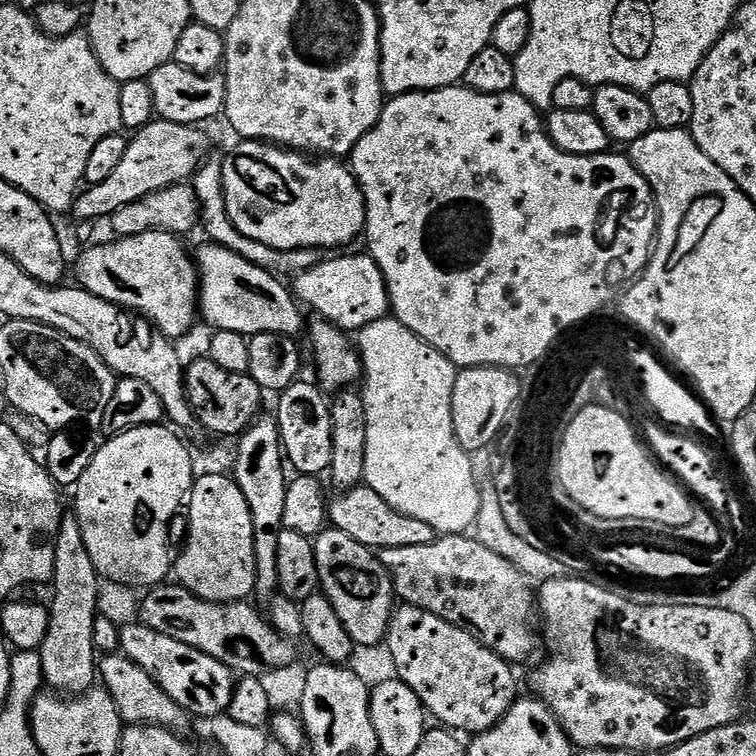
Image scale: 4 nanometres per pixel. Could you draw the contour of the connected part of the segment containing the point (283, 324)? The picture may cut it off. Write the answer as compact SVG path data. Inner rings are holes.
M204 242L194 256L200 290L198 312L222 332L237 332L243 336L257 336L263 332L299 337L305 331L306 319L301 305L283 279L254 266L246 258L226 250L220 244ZM301 312L301 313L300 313Z

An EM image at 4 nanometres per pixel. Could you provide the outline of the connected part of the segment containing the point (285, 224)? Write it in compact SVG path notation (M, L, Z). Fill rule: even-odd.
M246 140L237 145L229 156L223 157L224 193L226 210L234 226L246 234L246 238L254 238L254 242L262 242L262 246L283 252L299 248L340 250L343 244L352 244L359 236L361 239L366 222L366 202L356 175L347 163L336 158L313 158L299 150L262 140Z

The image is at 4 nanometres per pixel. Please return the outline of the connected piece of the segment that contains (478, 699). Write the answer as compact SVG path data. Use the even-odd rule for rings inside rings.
M400 606L393 611L392 621L388 627L386 645L393 656L396 676L424 704L425 713L432 716L437 725L443 726L457 734L488 732L512 708L518 699L516 693L516 676L513 665L494 654L478 638L466 630L438 618L421 608Z

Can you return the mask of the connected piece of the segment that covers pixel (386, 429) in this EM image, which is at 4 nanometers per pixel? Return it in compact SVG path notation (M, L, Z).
M385 318L378 322L370 322L370 326L361 328L358 333L358 351L360 359L364 361L364 375L362 377L362 395L366 406L366 466L364 467L364 484L374 490L394 510L402 514L410 514L410 518L418 518L418 522L426 522L434 526L438 534L464 534L476 523L478 506L480 505L480 491L476 485L477 469L472 469L473 457L458 442L454 434L454 418L450 414L450 394L454 390L457 369L449 365L448 361L433 352L431 346L422 342L414 330L406 330L402 322L395 318Z

